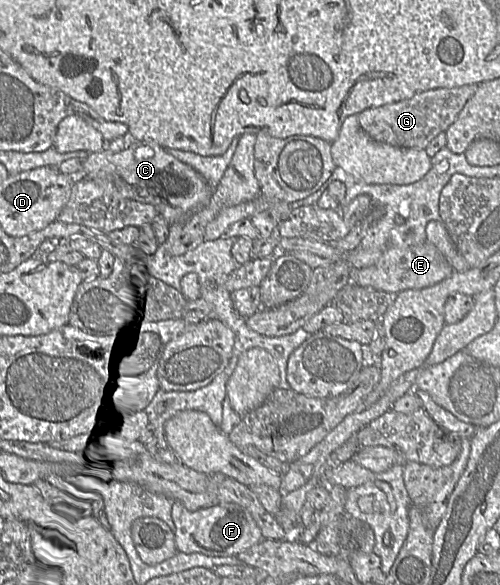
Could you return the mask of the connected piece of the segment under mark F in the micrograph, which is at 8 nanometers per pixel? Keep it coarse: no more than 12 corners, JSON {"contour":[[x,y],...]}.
{"contour":[[174,501],[176,550],[237,556],[263,540],[236,504]]}

